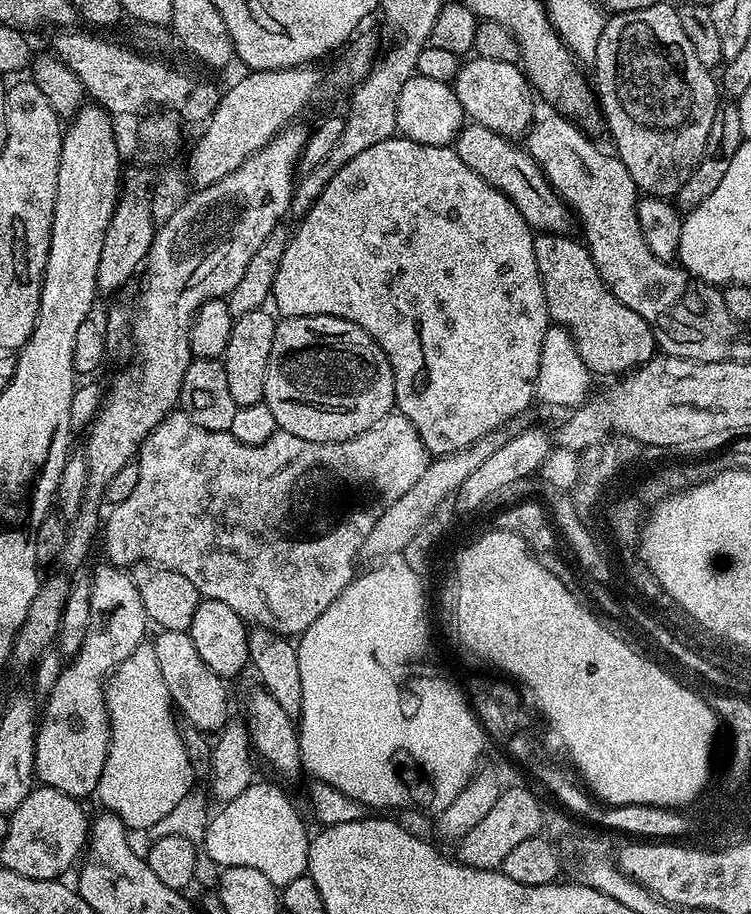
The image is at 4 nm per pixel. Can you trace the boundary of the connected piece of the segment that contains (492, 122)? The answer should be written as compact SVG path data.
M481 56L465 59L456 75L454 87L465 117L473 124L490 126L490 130L499 136L523 137L534 123L534 89L519 63L494 62Z

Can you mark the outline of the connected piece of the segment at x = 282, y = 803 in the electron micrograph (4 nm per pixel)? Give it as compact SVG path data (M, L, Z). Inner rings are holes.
M253 781L250 787L230 801L227 801L217 815L209 819L204 838L203 851L220 868L246 866L255 868L272 882L277 888L283 888L307 873L309 860L310 832L288 798L287 794L276 784Z

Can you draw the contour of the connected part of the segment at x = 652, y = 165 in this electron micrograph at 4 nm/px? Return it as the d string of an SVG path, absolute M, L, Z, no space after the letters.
M657 2L654 6L646 6L642 10L630 10L629 12L617 12L609 15L604 21L604 29L602 30L602 38L598 40L598 50L596 51L596 59L594 61L596 67L596 80L594 76L594 88L598 93L598 108L604 112L604 120L608 123L608 132L612 135L612 140L616 143L614 147L615 155L626 166L626 170L630 170L630 178L634 178L637 189L641 193L649 196L662 196L665 198L675 197L676 191L685 184L690 178L690 174L698 166L698 162L704 156L706 150L706 137L710 135L710 125L714 122L714 114L718 107L718 99L716 100L716 88L718 92L718 80L706 66L702 66L702 62L698 62L698 58L694 54L694 46L690 46L690 38L686 38L686 33L682 30L682 22L678 22L678 11L675 7L664 2Z

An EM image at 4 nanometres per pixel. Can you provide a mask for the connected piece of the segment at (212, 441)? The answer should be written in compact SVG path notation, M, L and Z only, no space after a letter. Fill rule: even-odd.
M173 410L168 413L166 419L156 429L154 429L150 435L145 438L140 444L140 451L138 453L138 486L134 486L134 494L130 494L130 498L126 498L126 502L121 504L111 505L110 511L107 513L106 519L102 524L102 544L104 540L104 552L106 555L107 563L115 564L117 566L131 566L141 562L147 562L149 564L160 564L163 568L169 568L170 570L178 570L178 574L183 574L185 578L190 578L190 582L194 582L194 586L199 590L201 597L205 600L213 600L214 602L222 602L226 606L230 606L230 610L234 610L234 614L238 614L249 625L258 628L269 628L275 632L280 633L281 636L287 636L289 638L299 637L301 632L305 632L306 629L312 625L315 620L324 613L326 609L330 607L342 594L342 590L346 590L346 586L352 583L354 579L354 571L352 567L356 564L356 555L361 555L364 543L366 542L366 536L370 534L370 530L374 526L376 519L384 513L386 508L389 508L394 502L398 502L398 498L402 498L402 494L406 494L406 490L410 490L410 486L414 486L414 482L418 482L418 478L422 478L422 474L426 474L428 465L430 463L430 453L428 448L422 442L422 438L418 438L418 430L414 430L414 426L406 417L393 414L382 418L382 422L378 422L370 430L366 430L362 434L358 434L354 438L350 438L346 442L338 442L337 444L323 444L322 442L306 442L306 438L294 438L294 434L289 432L281 432L277 430L270 438L266 438L266 442L261 444L243 444L234 439L231 432L211 432L208 429L203 429L202 426L198 426L191 420L187 412L184 410Z

